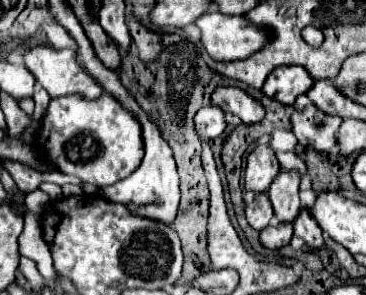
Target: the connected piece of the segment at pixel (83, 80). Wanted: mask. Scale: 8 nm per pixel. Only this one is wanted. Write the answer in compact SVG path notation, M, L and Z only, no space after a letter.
M37 46L37 48L33 48L25 54L25 66L35 74L37 84L41 88L45 88L51 98L77 94L77 92L83 94L85 98L99 98L105 92L103 86L91 74L87 74L87 70L79 64L77 52L73 48L55 50L55 48L49 48L49 46Z

